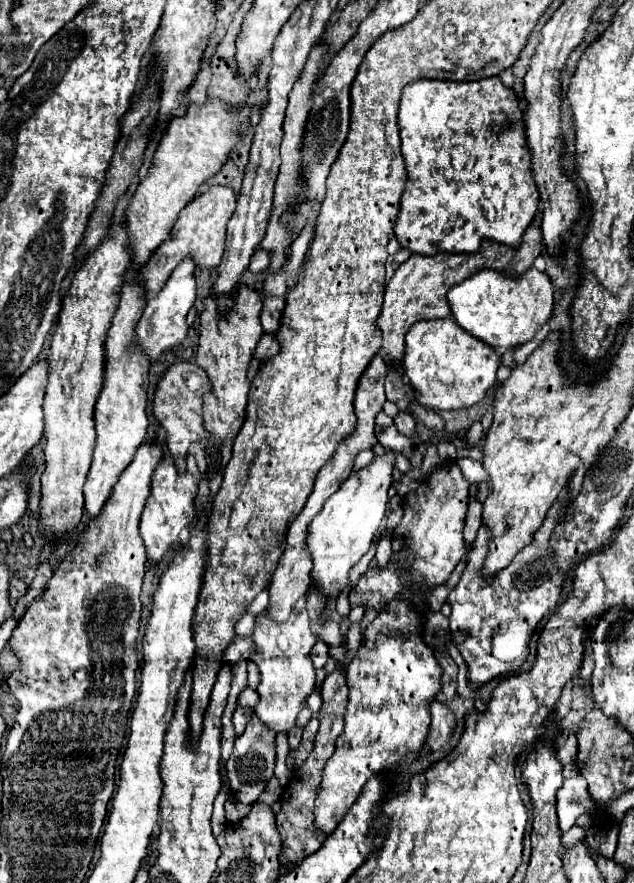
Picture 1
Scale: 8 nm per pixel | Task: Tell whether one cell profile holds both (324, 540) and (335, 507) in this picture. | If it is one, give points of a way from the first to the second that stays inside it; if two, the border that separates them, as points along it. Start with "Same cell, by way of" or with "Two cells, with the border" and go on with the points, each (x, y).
Same cell, by way of (327, 535)

